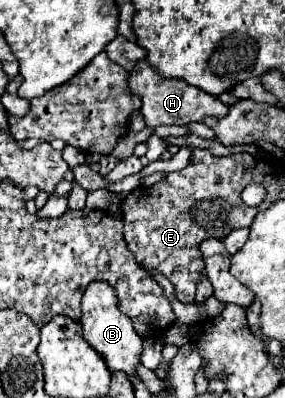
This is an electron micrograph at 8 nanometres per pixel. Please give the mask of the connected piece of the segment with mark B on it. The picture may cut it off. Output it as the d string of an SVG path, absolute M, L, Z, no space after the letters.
M91 283L81 299L81 325L83 325L83 337L85 341L91 343L91 347L101 353L101 357L105 359L107 367L111 371L123 371L127 375L135 373L135 365L139 363L139 355L141 355L141 343L143 339L137 335L137 331L133 329L133 323L127 315L121 313L121 309L117 309L117 297L113 287L109 287L107 283Z

